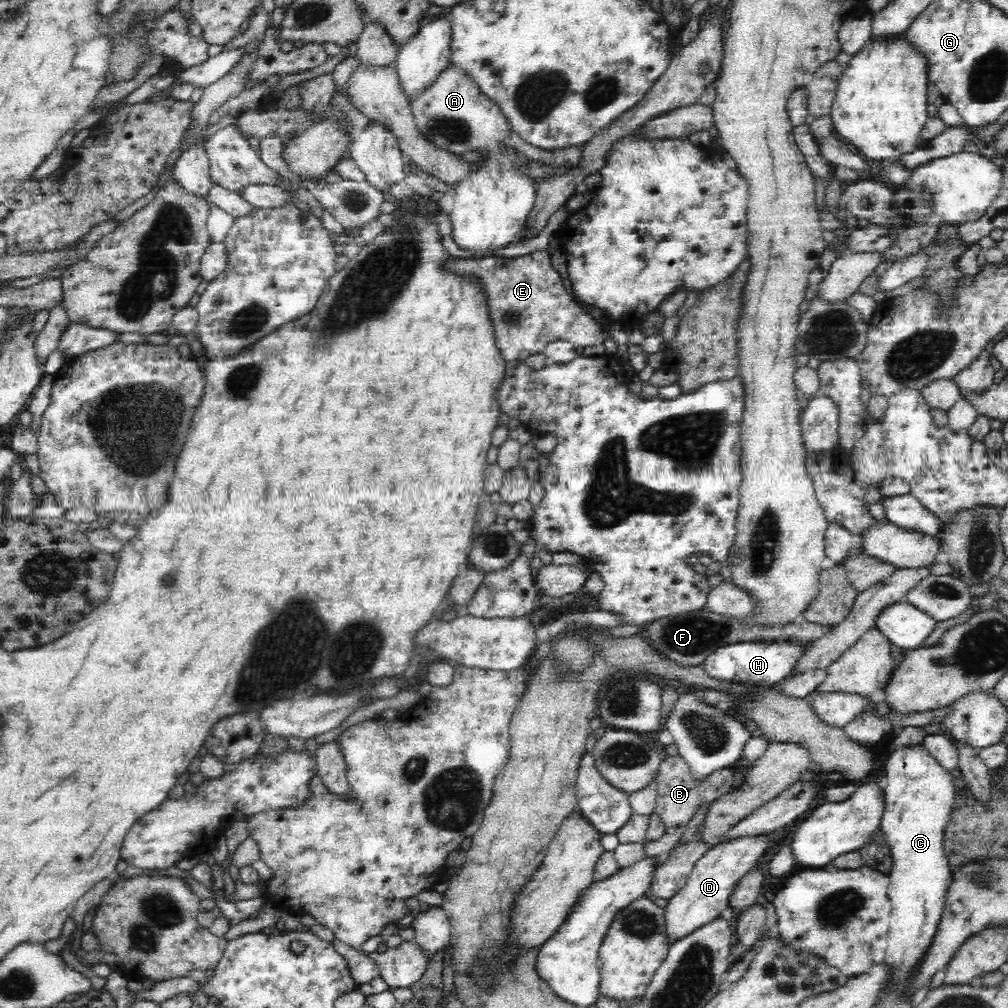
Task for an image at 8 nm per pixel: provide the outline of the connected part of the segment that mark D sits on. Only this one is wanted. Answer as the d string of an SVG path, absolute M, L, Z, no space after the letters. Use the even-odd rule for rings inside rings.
M756 834L732 838L708 849L702 858L694 862L694 868L688 875L686 884L672 898L668 899L664 908L665 932L667 942L676 942L684 936L700 929L700 926L716 920L720 912L729 906L729 900L736 883L752 869L757 868L757 862L770 848L772 840L769 834Z

